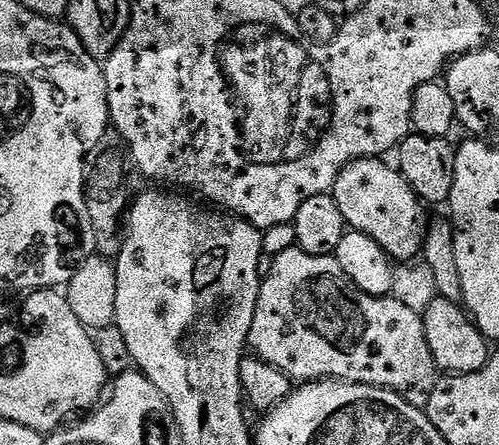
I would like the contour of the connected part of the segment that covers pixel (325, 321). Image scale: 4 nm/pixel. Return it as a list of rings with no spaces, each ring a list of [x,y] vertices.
[[[297,246],[290,250],[282,250],[282,254],[275,256],[271,264],[272,273],[269,276],[267,273],[260,285],[258,306],[254,310],[254,322],[250,326],[250,334],[248,335],[247,347],[255,355],[265,360],[270,366],[278,366],[278,370],[282,370],[293,382],[311,382],[313,380],[326,379],[349,380],[355,384],[378,386],[379,388],[396,392],[402,398],[406,398],[406,402],[410,402],[410,406],[427,409],[430,402],[430,394],[434,394],[434,386],[438,379],[438,369],[434,362],[434,354],[430,354],[430,346],[426,342],[424,318],[421,313],[410,310],[410,306],[402,306],[402,302],[393,300],[391,295],[371,296],[366,294],[366,290],[358,290],[358,286],[354,286],[354,282],[350,282],[350,278],[346,278],[346,273],[342,270],[342,266],[338,266],[335,255],[315,256],[314,254],[306,254]]]

